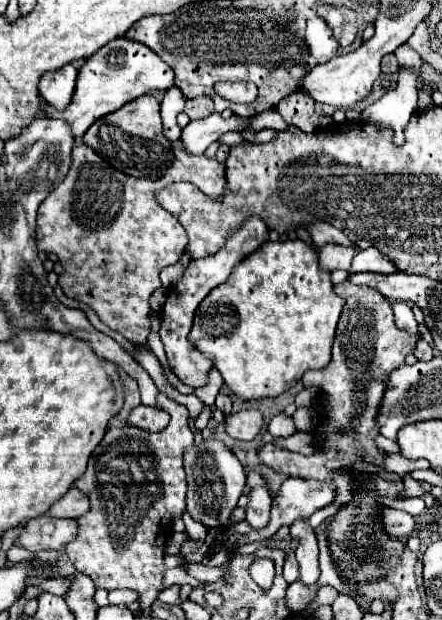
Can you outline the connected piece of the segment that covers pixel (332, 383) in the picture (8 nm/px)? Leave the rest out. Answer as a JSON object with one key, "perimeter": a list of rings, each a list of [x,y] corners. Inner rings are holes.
{"perimeter":[[[345,280],[343,284],[337,284],[335,286],[335,294],[343,296],[345,298],[345,306],[343,306],[343,314],[339,318],[339,324],[337,324],[337,334],[335,334],[335,344],[333,344],[333,358],[331,362],[323,368],[323,370],[309,370],[303,374],[303,384],[305,386],[317,386],[321,390],[321,404],[325,404],[325,410],[329,408],[329,404],[333,404],[333,410],[323,416],[321,424],[319,424],[319,430],[317,430],[317,446],[319,446],[319,452],[313,454],[313,456],[303,456],[303,454],[297,454],[297,452],[289,452],[281,446],[275,446],[275,444],[265,444],[259,452],[259,460],[277,470],[277,472],[285,472],[293,478],[313,478],[313,480],[325,480],[325,482],[333,482],[331,480],[331,472],[337,472],[337,470],[331,470],[325,466],[327,460],[357,460],[357,458],[363,458],[365,462],[371,462],[371,464],[377,464],[377,460],[381,456],[385,456],[373,442],[373,438],[379,434],[379,428],[377,428],[377,410],[381,406],[381,394],[385,390],[385,382],[387,382],[387,376],[405,364],[405,356],[411,354],[415,350],[415,344],[419,340],[419,334],[411,336],[403,330],[399,330],[393,322],[393,310],[391,310],[391,304],[389,300],[379,292],[379,290],[373,290],[369,286],[355,286],[351,284],[349,280]],[[335,428],[343,428],[343,434],[337,434],[333,432]]]}

